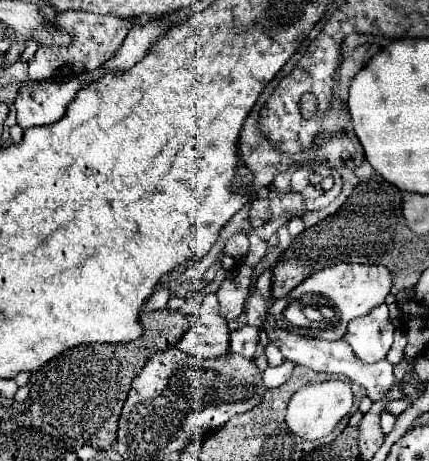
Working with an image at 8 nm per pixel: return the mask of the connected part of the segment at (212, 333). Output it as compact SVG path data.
M204 298L198 320L188 328L176 348L196 358L218 358L230 352L230 326L220 314L218 298Z

